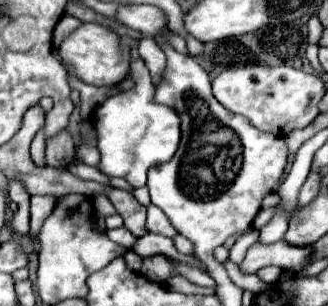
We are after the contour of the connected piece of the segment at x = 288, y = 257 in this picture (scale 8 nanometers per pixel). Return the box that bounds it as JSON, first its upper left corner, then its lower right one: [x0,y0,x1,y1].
[241,241,311,273]

